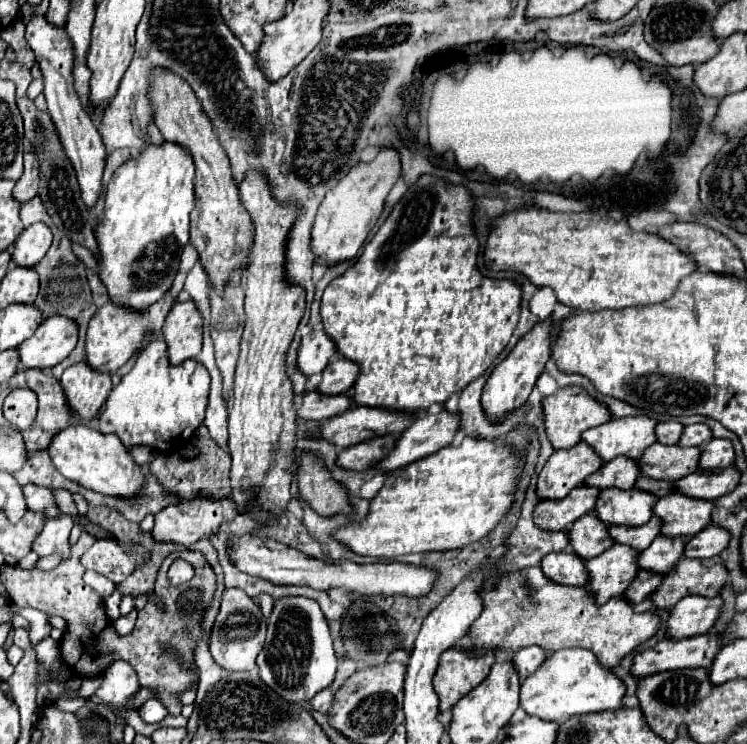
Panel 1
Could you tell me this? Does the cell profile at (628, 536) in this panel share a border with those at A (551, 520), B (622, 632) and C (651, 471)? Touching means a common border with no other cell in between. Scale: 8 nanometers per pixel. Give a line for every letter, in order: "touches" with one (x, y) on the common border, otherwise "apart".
A: apart
B: apart
C: apart

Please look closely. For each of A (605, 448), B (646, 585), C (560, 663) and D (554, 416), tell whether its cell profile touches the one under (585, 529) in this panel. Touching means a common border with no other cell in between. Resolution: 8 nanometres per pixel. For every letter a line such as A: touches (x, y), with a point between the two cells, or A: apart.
A: apart
B: apart
C: apart
D: apart

